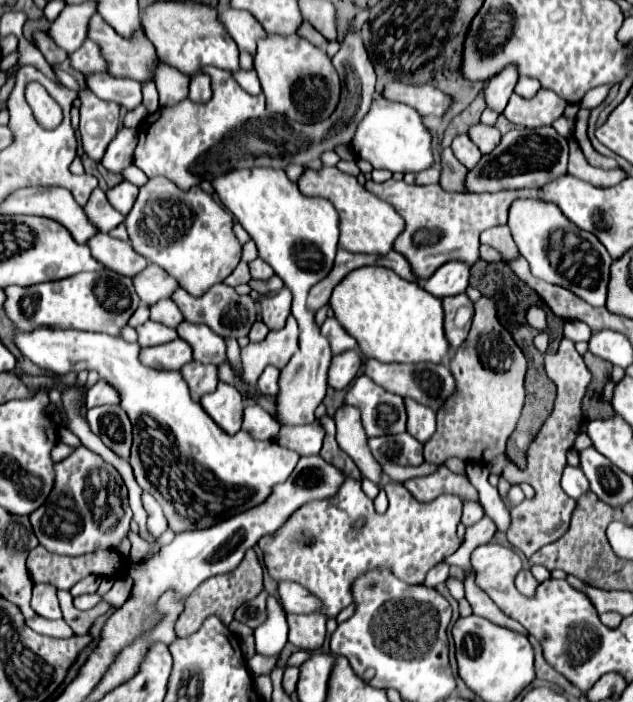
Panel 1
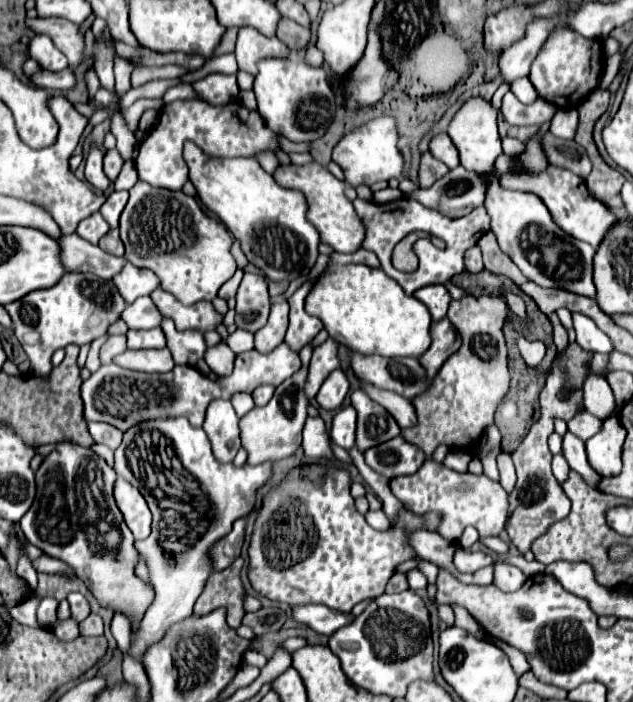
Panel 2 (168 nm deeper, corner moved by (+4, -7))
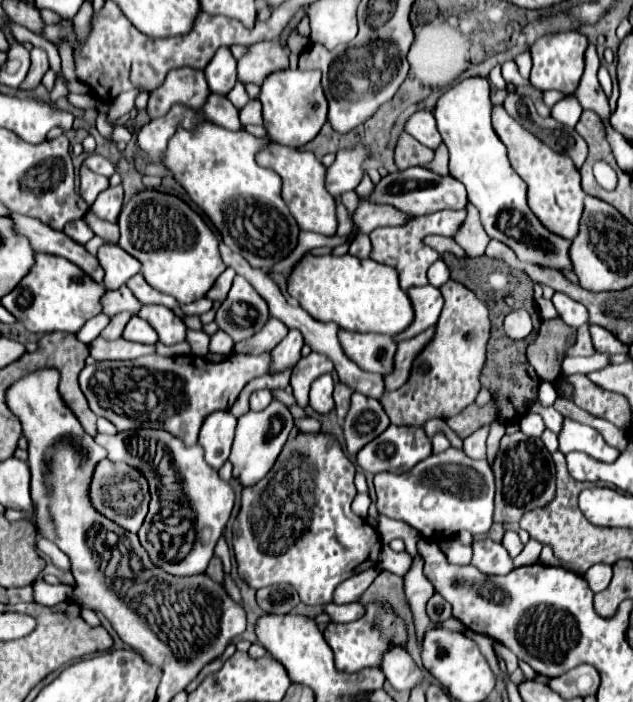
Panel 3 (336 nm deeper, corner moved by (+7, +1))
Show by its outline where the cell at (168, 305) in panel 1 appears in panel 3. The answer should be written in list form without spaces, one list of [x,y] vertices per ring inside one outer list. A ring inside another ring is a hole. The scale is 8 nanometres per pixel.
[[[121,286],[117,290],[107,290],[101,298],[101,306],[107,316],[115,316],[115,312],[123,312],[123,310],[137,314],[141,308],[141,302],[133,300],[133,294],[129,292],[129,288]]]

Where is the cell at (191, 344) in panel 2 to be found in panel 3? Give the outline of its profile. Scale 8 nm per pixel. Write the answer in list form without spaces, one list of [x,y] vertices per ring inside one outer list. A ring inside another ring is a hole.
[[[143,306],[137,312],[137,316],[151,324],[151,328],[159,334],[159,340],[163,344],[171,346],[171,344],[185,340],[187,326],[169,308],[165,308],[165,306]]]

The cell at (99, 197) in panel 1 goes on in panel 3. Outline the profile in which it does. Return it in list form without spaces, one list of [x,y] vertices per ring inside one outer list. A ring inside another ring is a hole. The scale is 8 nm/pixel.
[[[81,218],[81,220],[75,220],[73,224],[67,224],[67,226],[63,228],[63,232],[65,232],[73,242],[77,242],[77,244],[87,244],[87,242],[93,238],[93,232],[91,232],[91,228],[85,224],[83,218]]]

